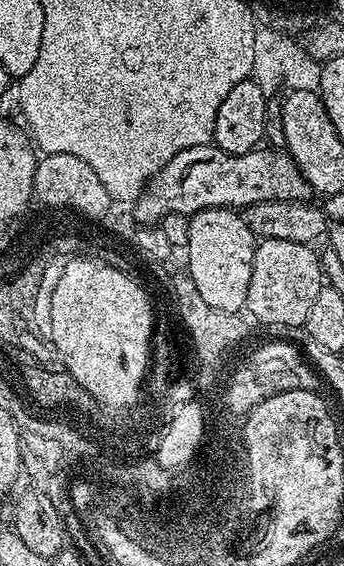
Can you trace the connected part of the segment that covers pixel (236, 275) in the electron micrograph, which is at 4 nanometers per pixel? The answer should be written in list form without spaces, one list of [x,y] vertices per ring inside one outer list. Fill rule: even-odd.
[[[230,207],[207,208],[190,216],[188,235],[189,241],[185,248],[187,254],[185,271],[191,276],[193,285],[197,285],[197,293],[201,293],[201,298],[207,304],[213,305],[213,309],[221,309],[230,315],[242,312],[247,306],[249,277],[253,277],[253,257],[257,246],[257,236],[252,231],[251,224],[238,210]]]

